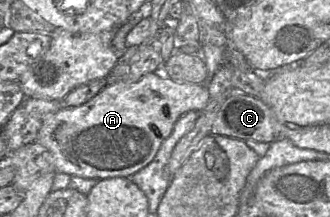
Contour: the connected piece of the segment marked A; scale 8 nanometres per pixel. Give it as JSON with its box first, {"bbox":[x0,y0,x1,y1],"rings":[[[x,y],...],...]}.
{"bbox":[36,71,208,180],"rings":[[[160,71],[148,73],[137,81],[121,77],[111,80],[88,102],[76,107],[63,105],[56,113],[47,117],[36,142],[49,151],[57,172],[97,180],[130,178],[154,159],[163,141],[171,134],[176,121],[188,111],[203,110],[208,100],[206,84],[178,83],[160,74]]]}

